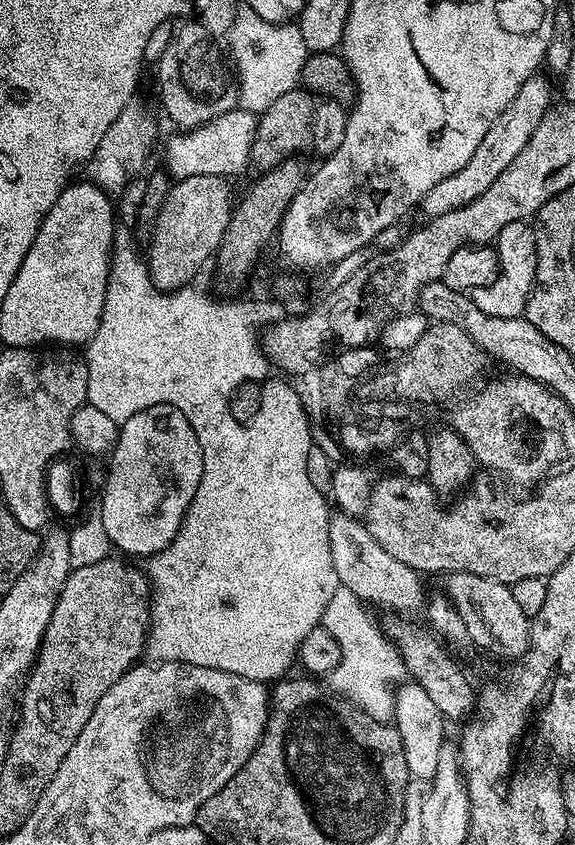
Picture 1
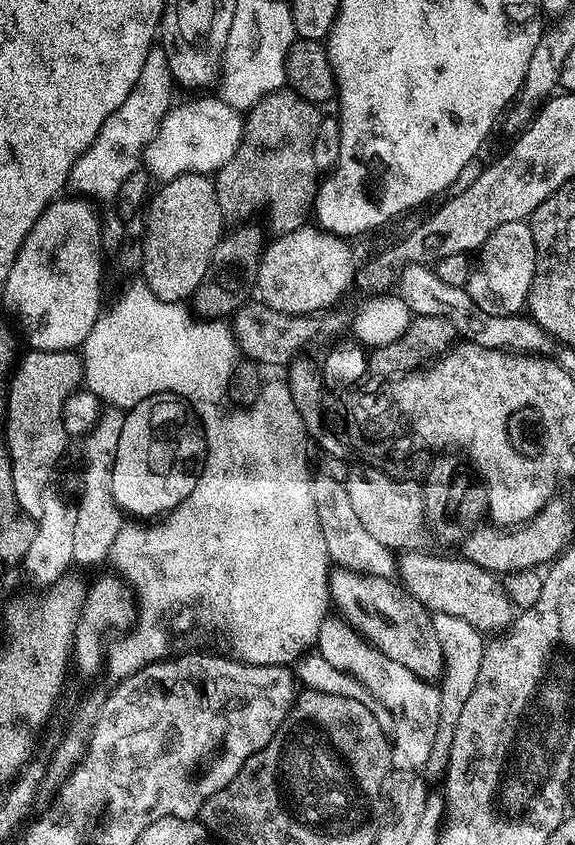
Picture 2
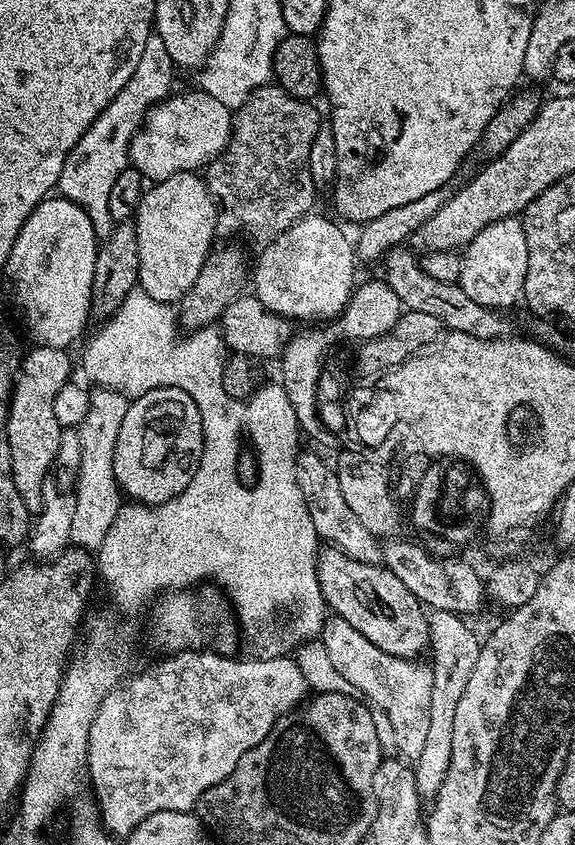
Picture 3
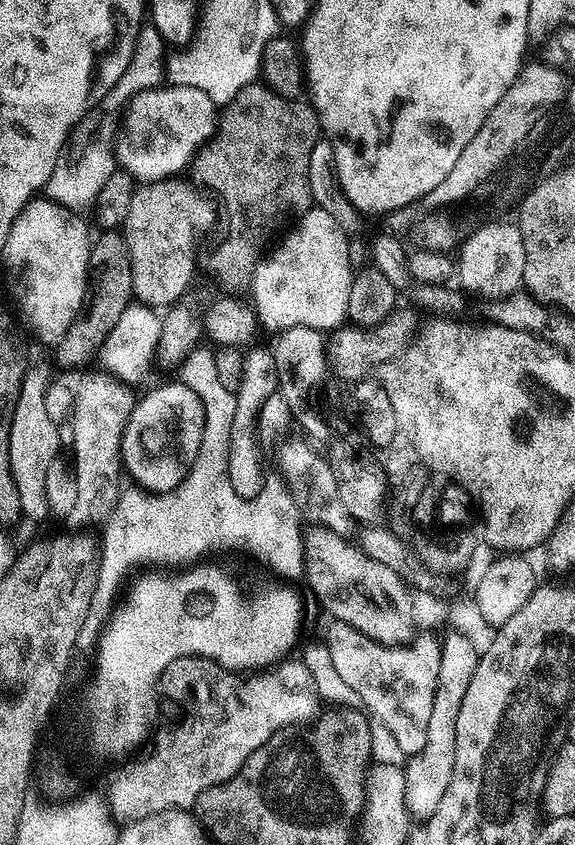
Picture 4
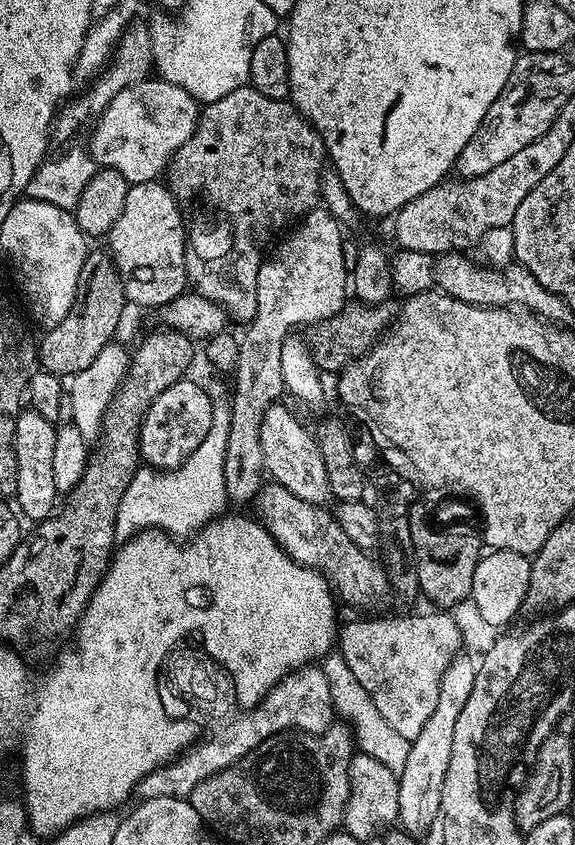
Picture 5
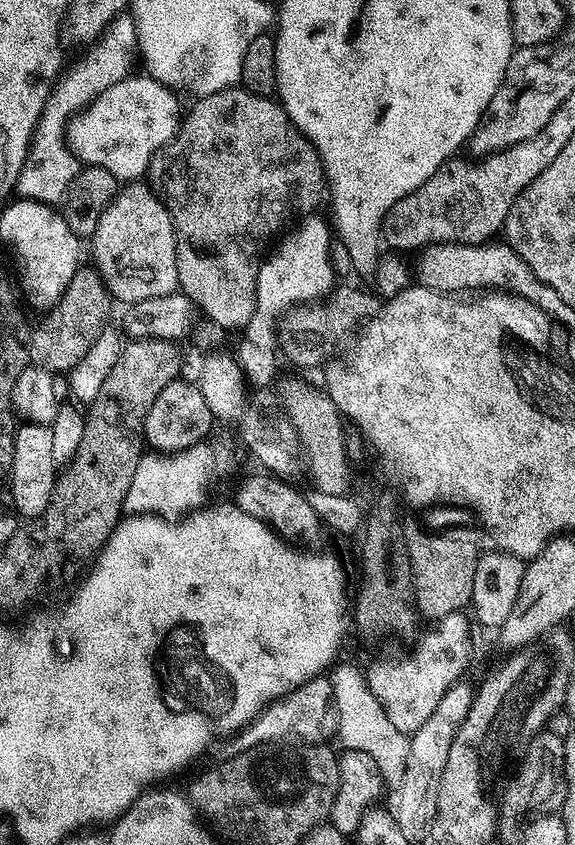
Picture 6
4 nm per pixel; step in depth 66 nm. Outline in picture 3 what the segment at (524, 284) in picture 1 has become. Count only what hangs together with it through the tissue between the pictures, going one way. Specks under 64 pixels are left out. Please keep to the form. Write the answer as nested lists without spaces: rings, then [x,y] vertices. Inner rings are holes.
[[[519,217],[498,219],[480,230],[464,246],[460,257],[458,283],[469,298],[495,310],[508,308],[521,299],[529,266],[529,250],[524,224]]]

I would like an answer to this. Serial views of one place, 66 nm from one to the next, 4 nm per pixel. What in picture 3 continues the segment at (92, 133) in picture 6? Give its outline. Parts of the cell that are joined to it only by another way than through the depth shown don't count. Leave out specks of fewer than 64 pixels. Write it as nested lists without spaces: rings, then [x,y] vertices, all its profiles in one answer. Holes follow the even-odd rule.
[[[199,90],[168,96],[148,109],[143,124],[132,137],[132,144],[128,147],[131,167],[148,182],[159,182],[179,172],[203,169],[206,161],[215,160],[228,145],[233,115],[233,109],[222,106],[218,98],[210,98],[210,94]]]

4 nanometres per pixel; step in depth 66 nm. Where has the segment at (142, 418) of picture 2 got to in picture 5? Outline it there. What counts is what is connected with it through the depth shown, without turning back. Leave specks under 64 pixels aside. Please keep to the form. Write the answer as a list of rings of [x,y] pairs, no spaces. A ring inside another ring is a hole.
[[[185,378],[174,382],[174,386],[170,386],[166,390],[162,390],[162,394],[158,394],[158,398],[154,398],[154,402],[146,410],[144,420],[140,424],[140,459],[145,465],[151,466],[156,470],[176,470],[181,466],[189,463],[196,451],[202,446],[202,438],[206,434],[210,434],[210,426],[212,425],[212,405],[213,397],[208,397],[208,392],[200,384],[195,384],[192,378]]]

